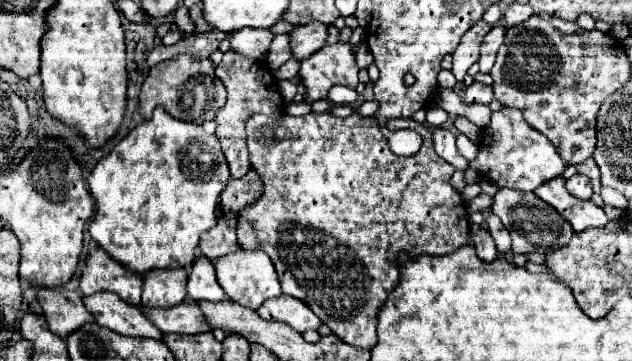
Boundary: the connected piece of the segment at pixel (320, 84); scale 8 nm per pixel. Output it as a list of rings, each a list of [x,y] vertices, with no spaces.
[[[351,44],[323,46],[317,54],[305,58],[299,66],[299,78],[305,86],[305,102],[327,98],[335,84],[357,88],[359,66],[355,64]]]

